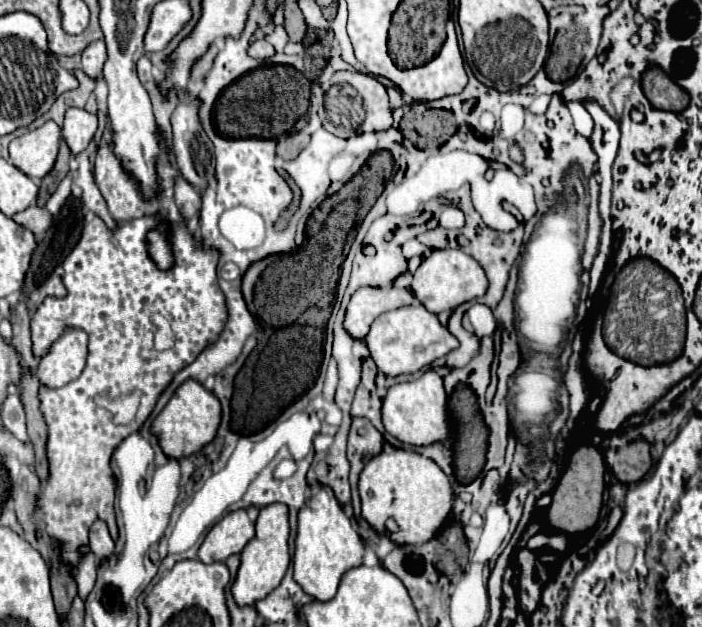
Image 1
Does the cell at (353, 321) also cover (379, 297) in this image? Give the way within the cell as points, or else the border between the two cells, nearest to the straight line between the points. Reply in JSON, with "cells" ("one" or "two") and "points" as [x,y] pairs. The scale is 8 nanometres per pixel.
{"cells":"one","points":[[363,306]]}

